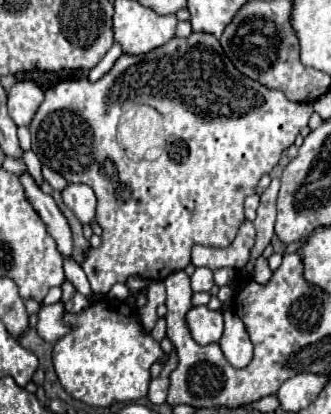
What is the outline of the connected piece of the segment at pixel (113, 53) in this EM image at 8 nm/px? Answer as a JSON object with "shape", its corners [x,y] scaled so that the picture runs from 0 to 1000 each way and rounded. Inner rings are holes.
{"shape":[[[347,101],[347,106],[335,111],[335,121],[305,140],[305,150],[269,169],[263,193],[269,193],[269,198],[287,198],[287,193],[311,188],[311,184],[341,164],[341,155],[353,150],[353,140],[360,140],[366,130],[372,130],[372,116],[366,116],[366,106],[353,106],[353,101]]]}

